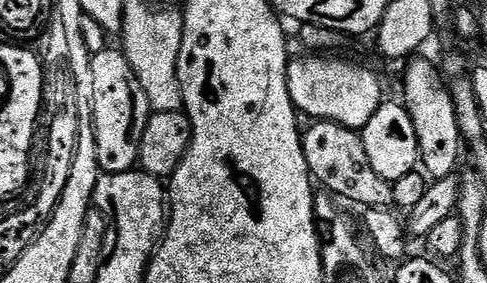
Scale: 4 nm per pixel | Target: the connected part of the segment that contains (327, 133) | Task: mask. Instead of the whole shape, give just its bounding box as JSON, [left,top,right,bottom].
[302,120,394,209]

